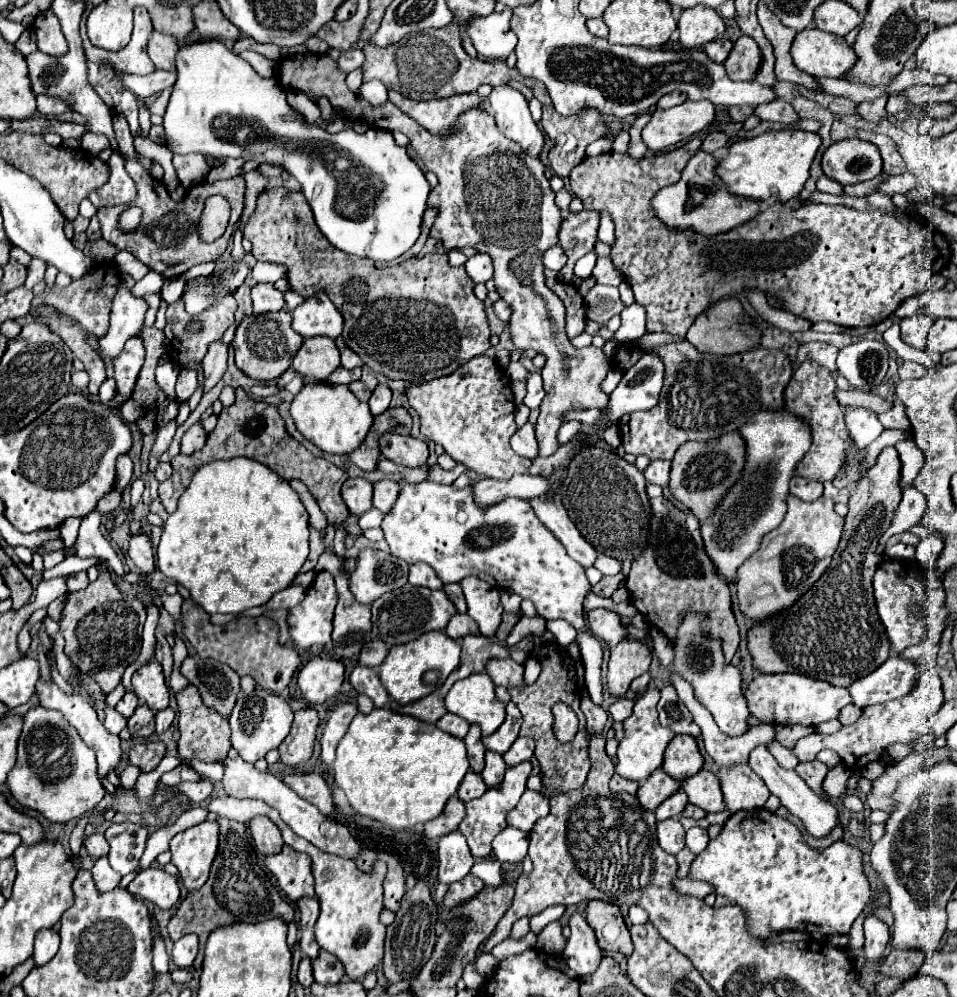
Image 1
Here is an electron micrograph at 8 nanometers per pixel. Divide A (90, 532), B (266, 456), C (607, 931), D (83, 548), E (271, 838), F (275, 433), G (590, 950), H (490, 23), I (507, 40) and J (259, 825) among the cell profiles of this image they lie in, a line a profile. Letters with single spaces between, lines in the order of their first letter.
A D
B F
C
E J
G
H I

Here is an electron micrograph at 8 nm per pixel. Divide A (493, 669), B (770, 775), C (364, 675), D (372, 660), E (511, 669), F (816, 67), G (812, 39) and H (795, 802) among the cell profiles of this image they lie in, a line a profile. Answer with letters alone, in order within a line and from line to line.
A E
B H
C
D
F G

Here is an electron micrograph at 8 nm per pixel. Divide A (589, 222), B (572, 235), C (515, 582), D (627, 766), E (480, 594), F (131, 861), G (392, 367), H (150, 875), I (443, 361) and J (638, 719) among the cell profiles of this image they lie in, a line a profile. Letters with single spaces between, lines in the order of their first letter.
A B
C
D J
E
F
G I
H

